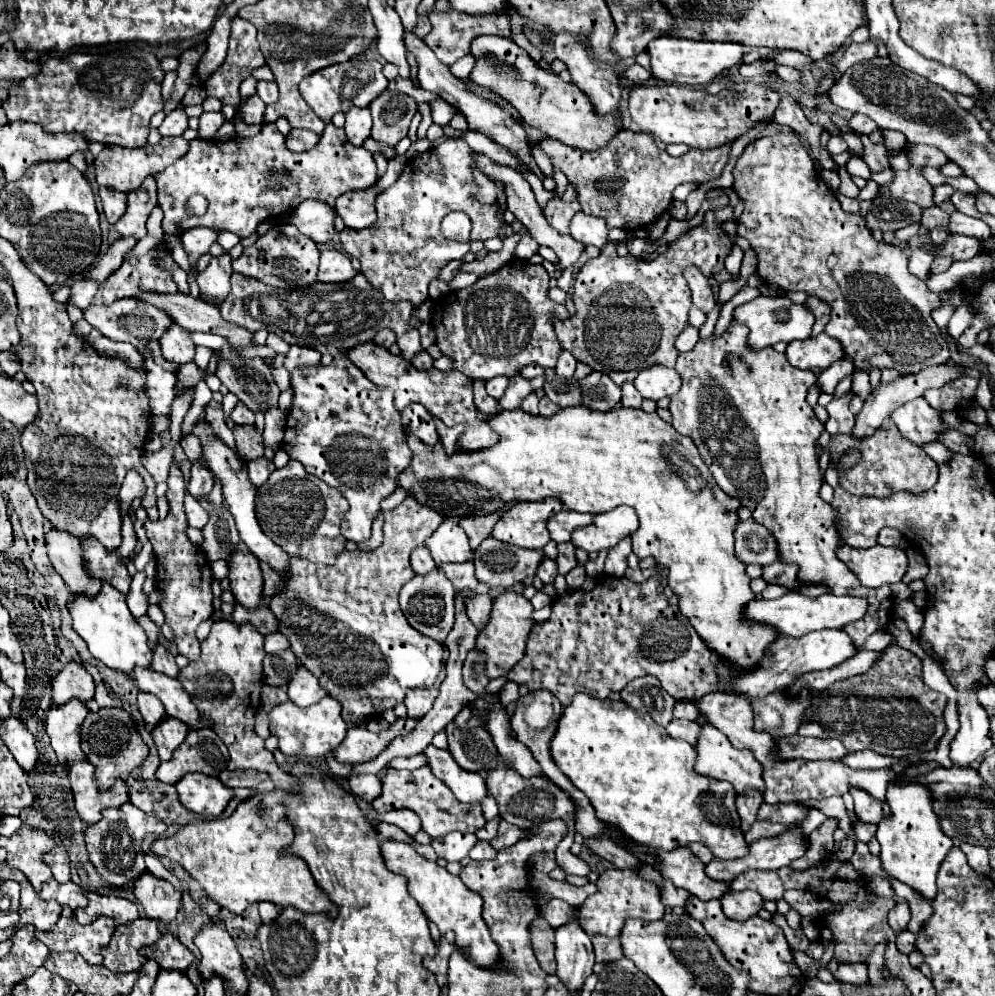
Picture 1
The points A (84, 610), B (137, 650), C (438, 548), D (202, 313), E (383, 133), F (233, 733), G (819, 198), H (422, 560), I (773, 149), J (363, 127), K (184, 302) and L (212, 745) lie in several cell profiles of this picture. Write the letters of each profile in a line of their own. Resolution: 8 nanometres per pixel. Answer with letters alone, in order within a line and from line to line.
A B
C
D K
E
F
G I
H
J
L

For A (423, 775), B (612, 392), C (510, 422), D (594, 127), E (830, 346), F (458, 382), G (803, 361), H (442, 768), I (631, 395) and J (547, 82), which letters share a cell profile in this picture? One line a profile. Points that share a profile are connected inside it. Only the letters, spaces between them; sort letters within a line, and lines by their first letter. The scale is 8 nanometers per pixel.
A
B
C
D J
E G
F
H
I

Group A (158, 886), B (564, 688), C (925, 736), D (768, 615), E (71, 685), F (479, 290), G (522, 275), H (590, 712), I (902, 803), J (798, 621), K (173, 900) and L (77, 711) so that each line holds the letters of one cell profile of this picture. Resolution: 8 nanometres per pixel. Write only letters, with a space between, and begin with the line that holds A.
A K
B
C
D J
E
F G
H
I
L

